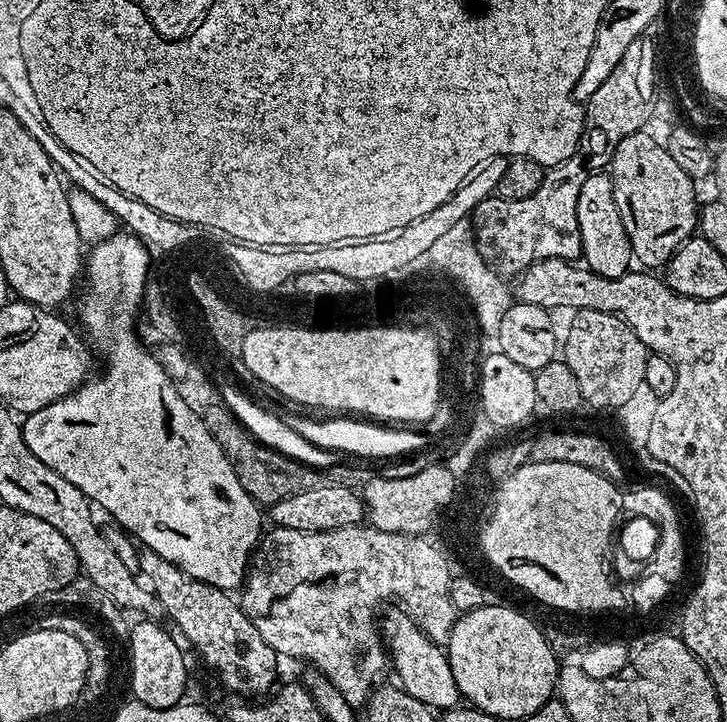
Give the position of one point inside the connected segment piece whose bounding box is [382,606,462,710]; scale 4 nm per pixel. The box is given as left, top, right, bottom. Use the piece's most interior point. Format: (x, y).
(422, 666)

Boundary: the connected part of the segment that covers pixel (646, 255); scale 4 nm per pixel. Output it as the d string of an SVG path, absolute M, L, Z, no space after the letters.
M641 130L618 142L612 155L610 175L614 186L614 202L618 202L618 214L622 214L622 226L626 226L626 238L630 238L635 263L648 270L660 270L687 242L688 237L697 231L697 185L686 174L686 170L682 170L682 166L678 166L678 162L670 158L667 147L661 141L659 144L650 133L651 131Z

